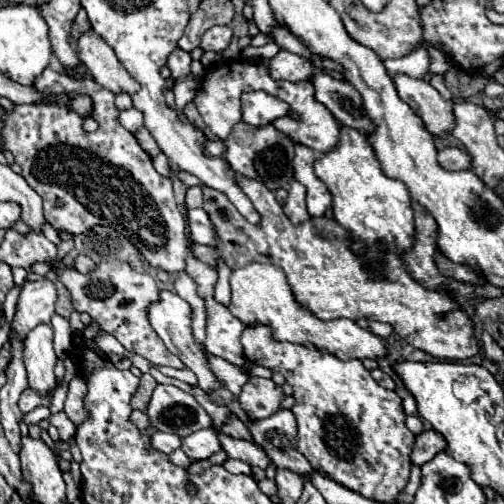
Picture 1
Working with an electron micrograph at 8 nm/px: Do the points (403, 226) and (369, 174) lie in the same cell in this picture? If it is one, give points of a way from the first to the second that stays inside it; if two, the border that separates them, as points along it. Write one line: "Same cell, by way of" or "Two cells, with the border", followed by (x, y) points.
Same cell, by way of (376, 178)

